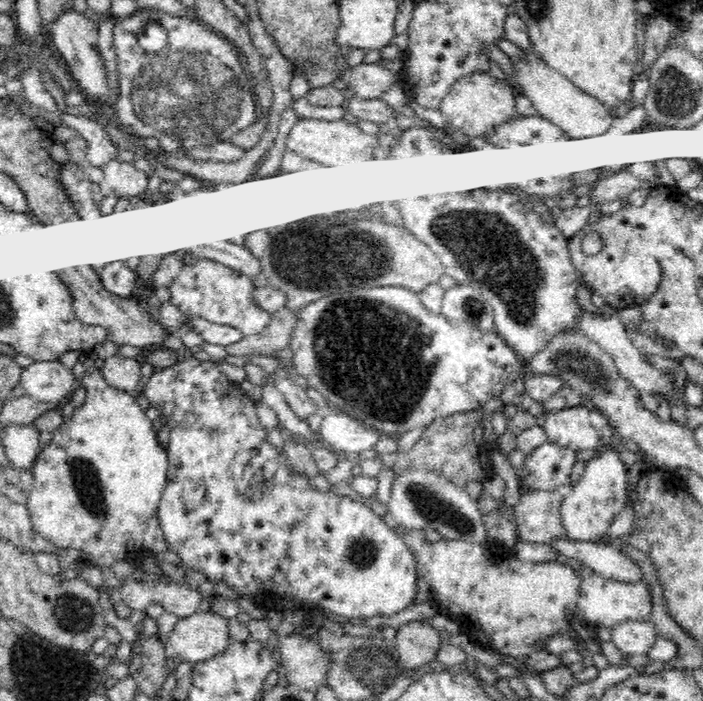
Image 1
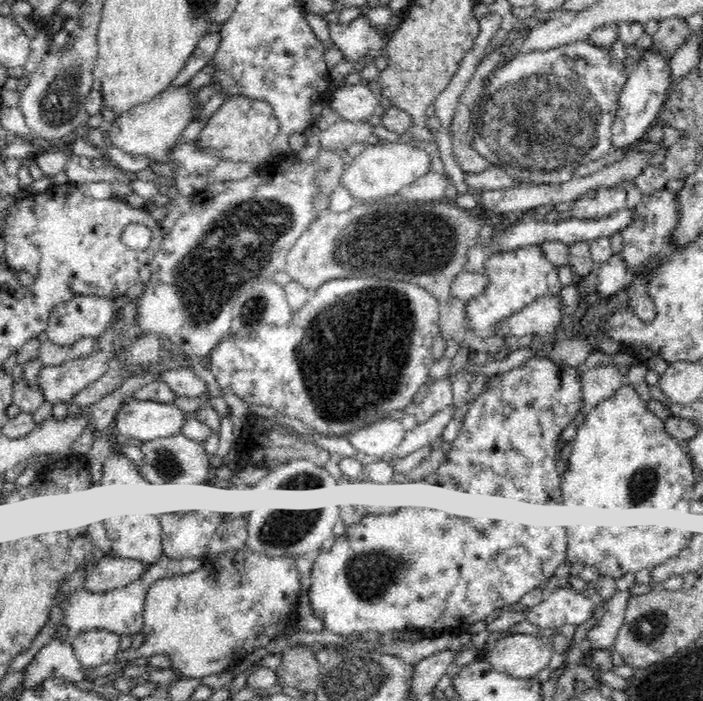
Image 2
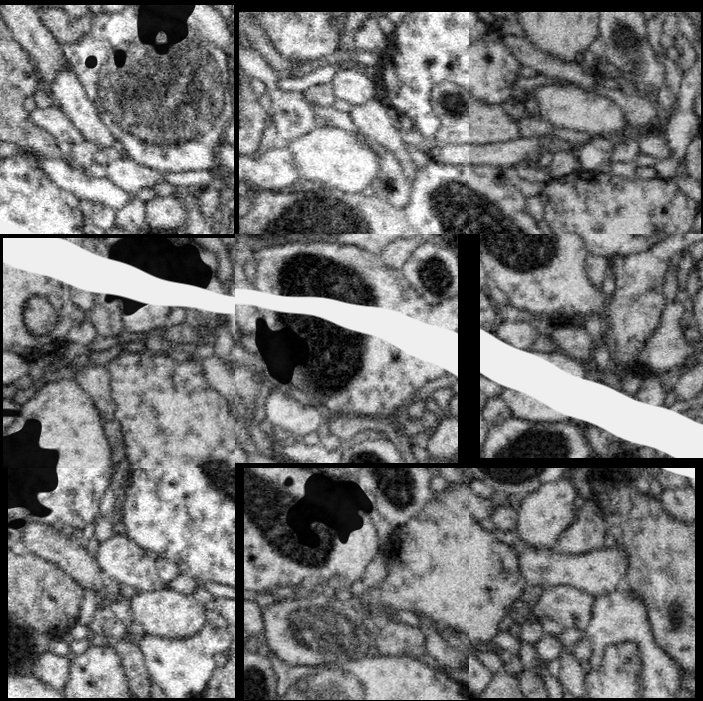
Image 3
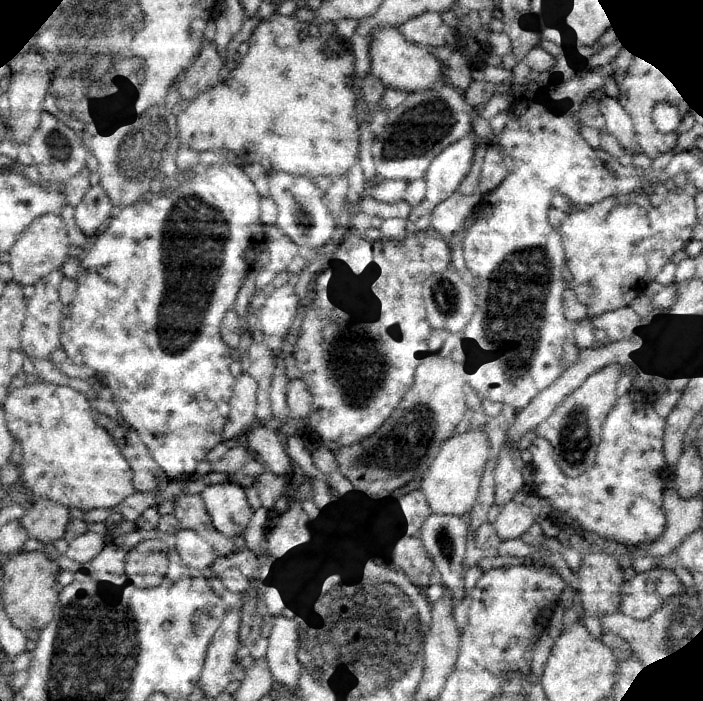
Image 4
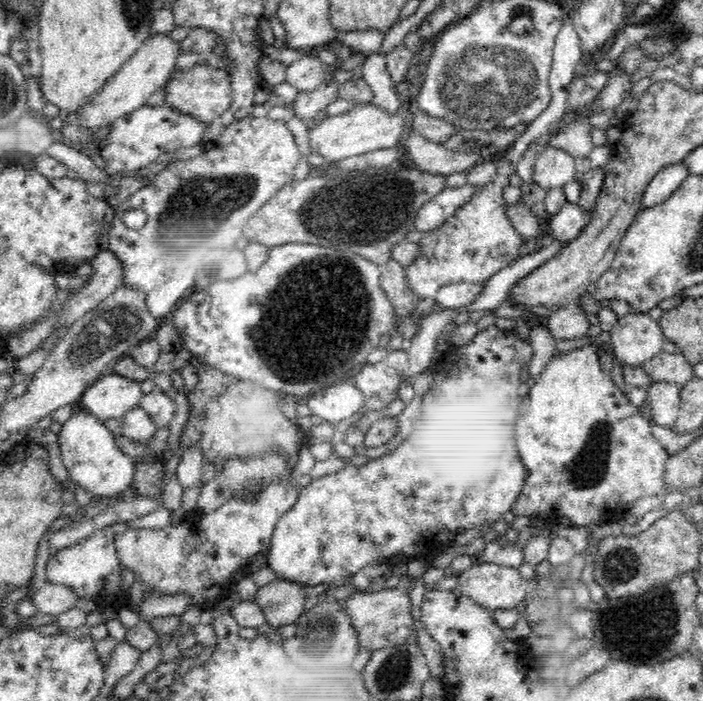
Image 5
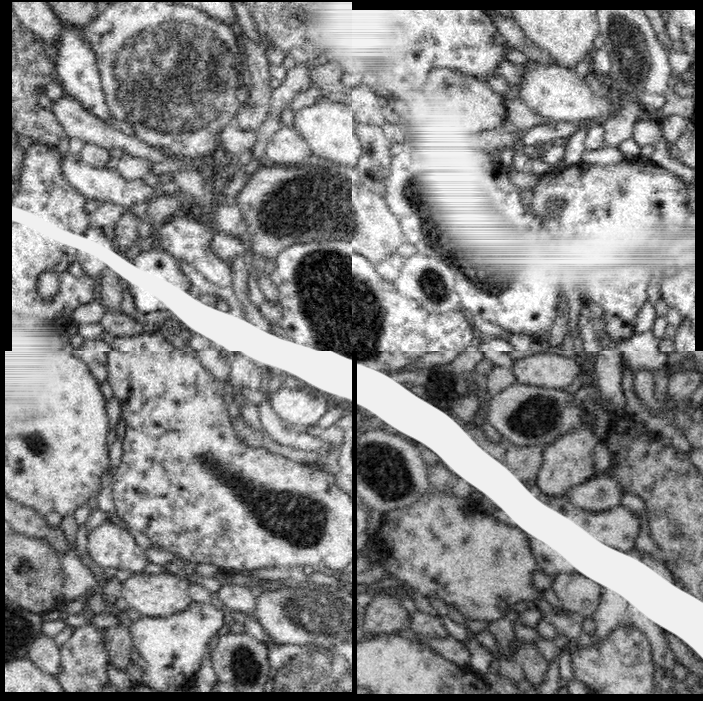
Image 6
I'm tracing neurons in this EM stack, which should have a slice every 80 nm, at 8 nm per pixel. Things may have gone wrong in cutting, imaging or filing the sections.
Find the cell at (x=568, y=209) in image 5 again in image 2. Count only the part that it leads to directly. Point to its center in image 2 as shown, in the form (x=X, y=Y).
(x=612, y=275)

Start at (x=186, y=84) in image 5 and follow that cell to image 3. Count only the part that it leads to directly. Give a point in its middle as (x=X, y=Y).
(x=464, y=119)

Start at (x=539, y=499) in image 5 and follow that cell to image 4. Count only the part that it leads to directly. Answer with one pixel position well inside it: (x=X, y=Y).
(x=66, y=457)

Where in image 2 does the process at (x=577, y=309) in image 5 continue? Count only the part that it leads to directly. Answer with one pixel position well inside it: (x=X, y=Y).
(x=603, y=381)

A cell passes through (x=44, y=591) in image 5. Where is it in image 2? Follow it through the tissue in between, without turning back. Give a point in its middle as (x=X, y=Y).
(x=96, y=647)

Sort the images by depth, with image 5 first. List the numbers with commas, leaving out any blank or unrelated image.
5, 1, 2, 6, 3, 4

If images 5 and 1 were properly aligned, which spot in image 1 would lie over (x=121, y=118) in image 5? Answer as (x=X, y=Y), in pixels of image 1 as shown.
(x=557, y=123)

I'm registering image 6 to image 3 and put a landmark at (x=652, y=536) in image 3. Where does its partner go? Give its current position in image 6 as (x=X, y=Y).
(x=674, y=491)

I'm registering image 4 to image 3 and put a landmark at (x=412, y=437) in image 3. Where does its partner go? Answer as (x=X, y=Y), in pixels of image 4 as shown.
(x=357, y=213)

